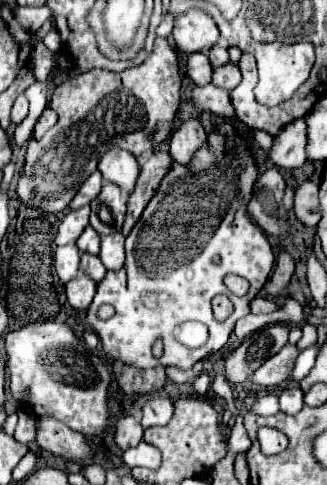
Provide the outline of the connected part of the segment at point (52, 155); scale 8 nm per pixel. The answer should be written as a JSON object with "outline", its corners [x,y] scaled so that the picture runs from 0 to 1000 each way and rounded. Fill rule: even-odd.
{"outline":[[[474,78],[468,107],[425,136],[401,136],[376,148],[291,140],[174,173],[150,219],[180,235],[180,247],[131,285],[89,289],[70,359],[52,375],[52,412],[131,441],[193,437],[333,305],[382,305],[413,326],[462,313],[505,293],[535,264],[554,210],[547,181],[541,115],[511,78]],[[468,264],[480,264],[480,272],[468,289],[450,289]]]}

